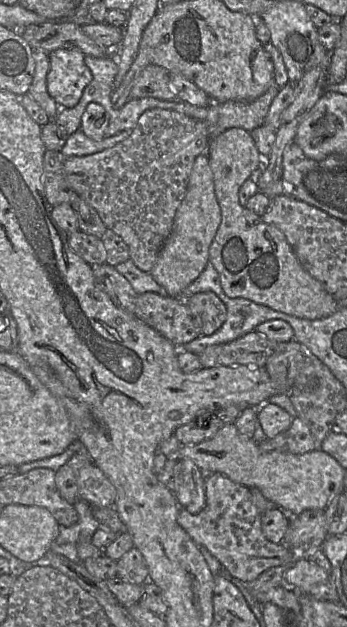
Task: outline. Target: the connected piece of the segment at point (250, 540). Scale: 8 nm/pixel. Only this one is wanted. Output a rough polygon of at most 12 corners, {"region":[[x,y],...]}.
{"region":[[205,474],[205,506],[177,523],[250,582],[304,554],[263,534],[250,488]]}

